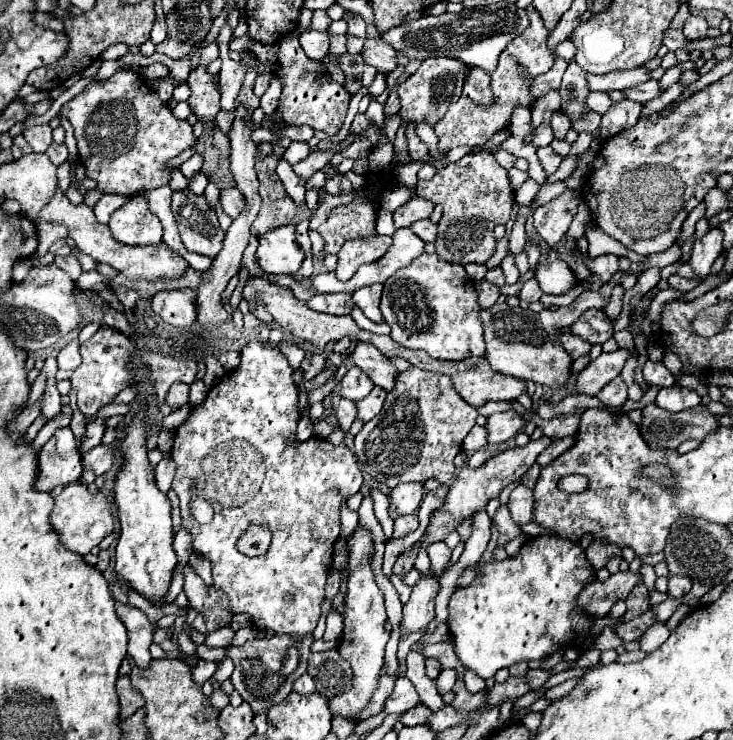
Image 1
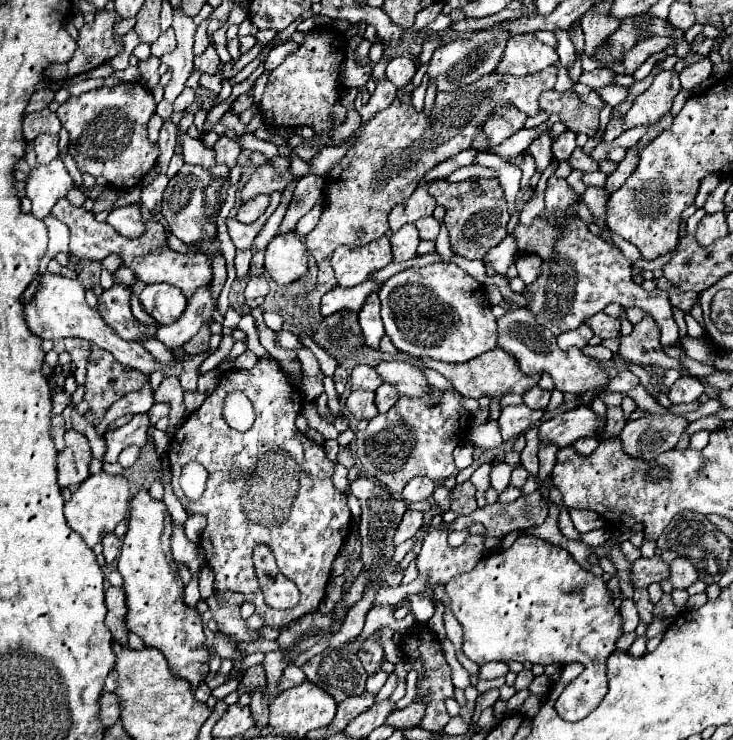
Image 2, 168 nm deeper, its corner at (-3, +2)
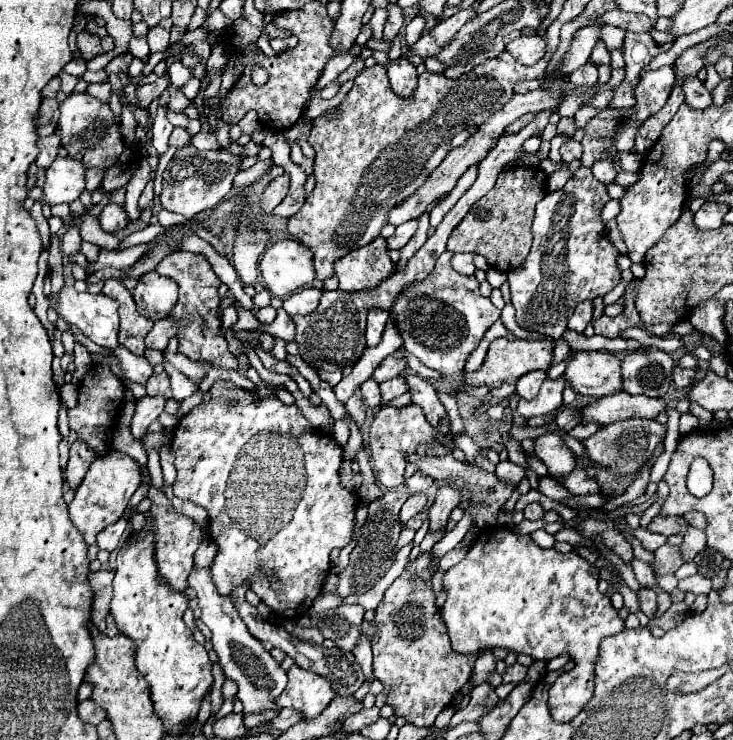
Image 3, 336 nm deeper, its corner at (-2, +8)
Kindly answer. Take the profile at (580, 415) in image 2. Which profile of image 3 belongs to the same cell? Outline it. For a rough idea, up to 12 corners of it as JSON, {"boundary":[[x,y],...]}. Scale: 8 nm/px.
{"boundary":[[626,391],[586,405],[582,423],[656,419],[664,399]]}

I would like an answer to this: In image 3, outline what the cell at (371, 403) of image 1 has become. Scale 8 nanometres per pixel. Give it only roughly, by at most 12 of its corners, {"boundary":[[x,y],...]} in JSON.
{"boundary":[[404,377],[380,383],[382,401],[388,403],[408,391]]}

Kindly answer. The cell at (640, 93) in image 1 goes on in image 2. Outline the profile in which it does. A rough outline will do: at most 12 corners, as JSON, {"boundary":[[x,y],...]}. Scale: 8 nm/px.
{"boundary":[[609,85],[601,99],[617,107],[627,99],[629,87]]}

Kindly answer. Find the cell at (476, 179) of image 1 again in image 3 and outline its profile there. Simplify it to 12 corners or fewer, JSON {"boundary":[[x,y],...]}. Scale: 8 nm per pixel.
{"boundary":[[540,167],[498,175],[448,239],[510,273],[546,197]]}

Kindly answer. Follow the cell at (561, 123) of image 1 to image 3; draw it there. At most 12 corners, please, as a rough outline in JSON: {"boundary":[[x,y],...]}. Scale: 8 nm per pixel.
{"boundary":[[574,139],[562,145],[564,163],[582,157],[582,145]]}

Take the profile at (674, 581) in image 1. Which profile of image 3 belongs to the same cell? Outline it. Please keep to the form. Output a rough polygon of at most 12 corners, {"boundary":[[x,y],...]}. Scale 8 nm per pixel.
{"boundary":[[688,527],[680,547],[684,561],[692,561],[706,547],[704,529]]}

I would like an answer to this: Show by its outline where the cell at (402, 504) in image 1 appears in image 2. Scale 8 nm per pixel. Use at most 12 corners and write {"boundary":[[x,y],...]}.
{"boundary":[[415,477],[405,485],[403,501],[427,501],[431,479]]}

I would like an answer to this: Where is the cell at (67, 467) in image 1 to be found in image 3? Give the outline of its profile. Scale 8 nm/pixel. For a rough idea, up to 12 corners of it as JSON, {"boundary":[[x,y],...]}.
{"boundary":[[76,441],[70,447],[66,481],[82,483],[96,451]]}

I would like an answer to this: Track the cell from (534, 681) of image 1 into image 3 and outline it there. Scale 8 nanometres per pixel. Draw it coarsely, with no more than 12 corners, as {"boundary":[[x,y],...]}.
{"boundary":[[520,663],[506,667],[502,683],[522,683],[526,667]]}

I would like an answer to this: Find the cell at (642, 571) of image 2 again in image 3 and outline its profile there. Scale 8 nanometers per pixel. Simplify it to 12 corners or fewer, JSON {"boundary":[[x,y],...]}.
{"boundary":[[662,545],[654,551],[654,571],[674,573],[684,565],[680,547]]}

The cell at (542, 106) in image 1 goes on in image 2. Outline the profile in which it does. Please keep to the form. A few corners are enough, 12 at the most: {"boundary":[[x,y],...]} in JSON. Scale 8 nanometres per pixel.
{"boundary":[[541,131],[527,149],[543,173],[553,157],[549,131]]}

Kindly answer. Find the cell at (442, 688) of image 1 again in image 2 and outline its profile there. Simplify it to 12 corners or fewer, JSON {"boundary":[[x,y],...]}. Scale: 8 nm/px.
{"boundary":[[406,677],[406,695],[395,703],[403,709],[416,700],[416,685]]}

